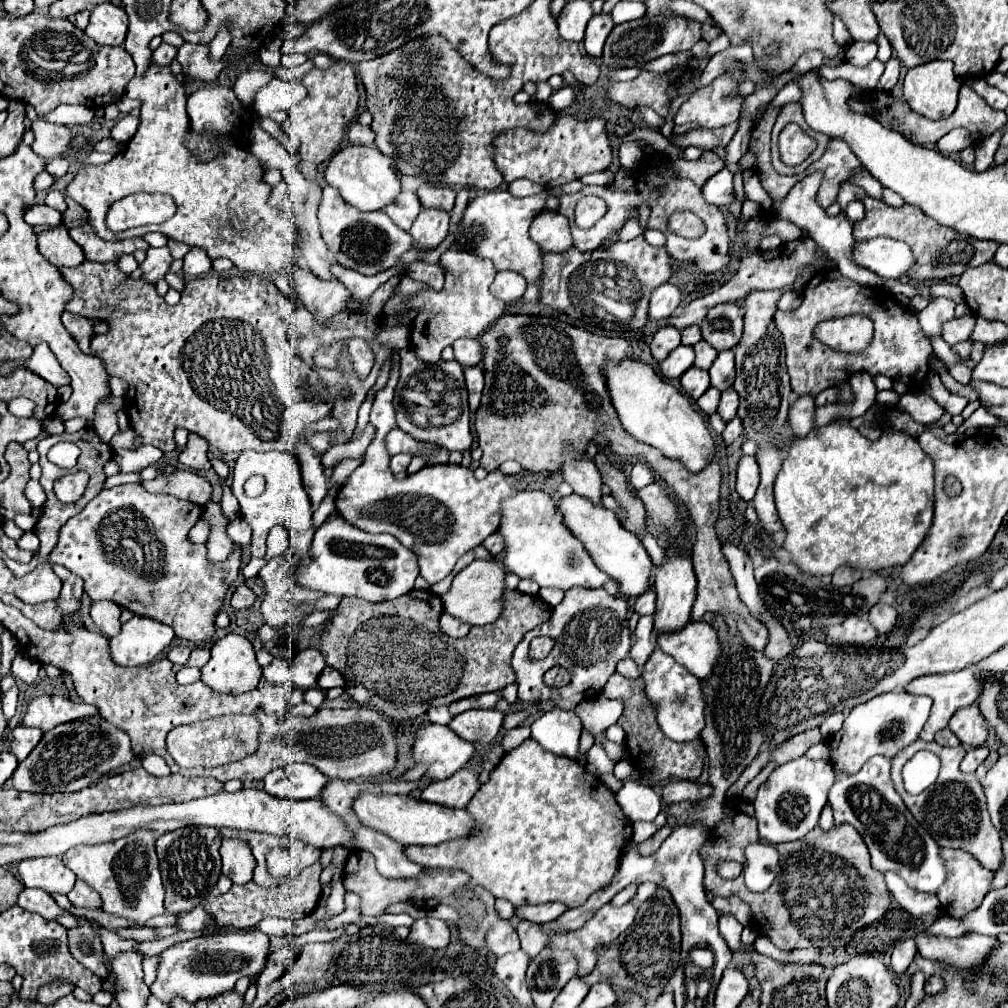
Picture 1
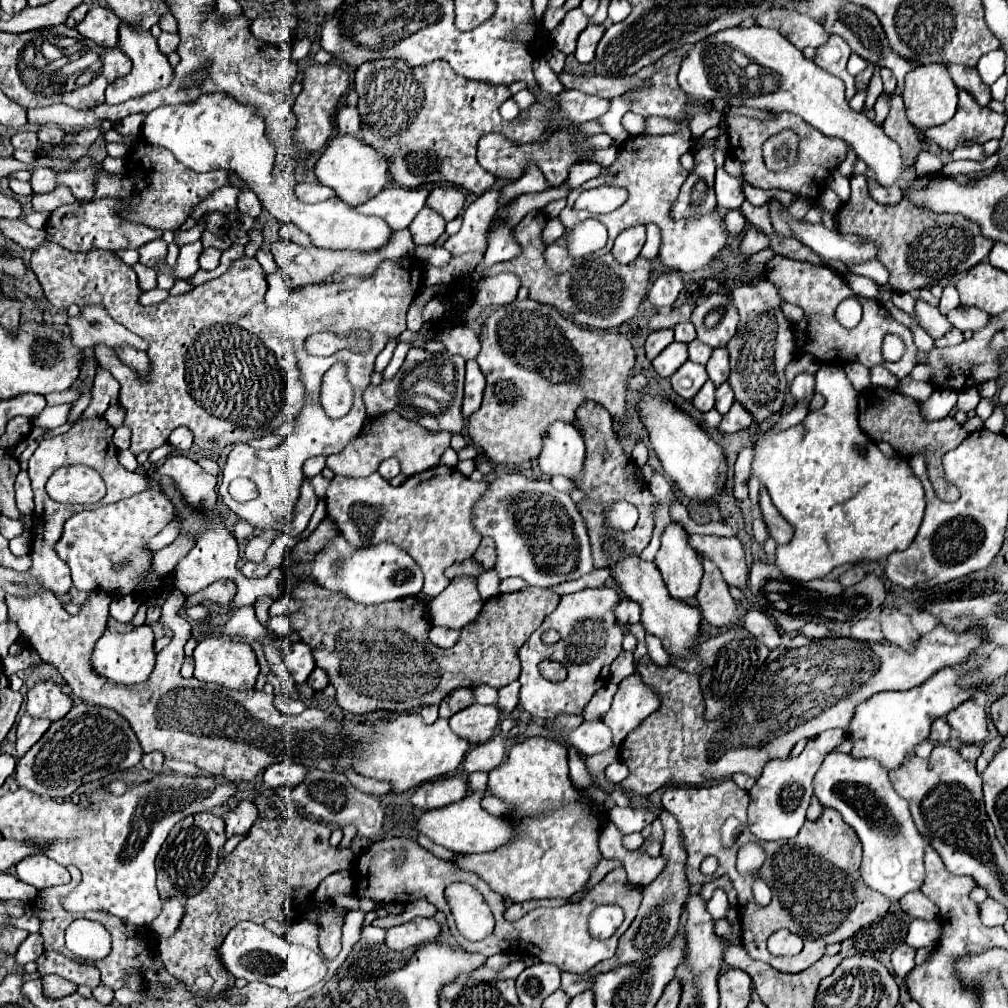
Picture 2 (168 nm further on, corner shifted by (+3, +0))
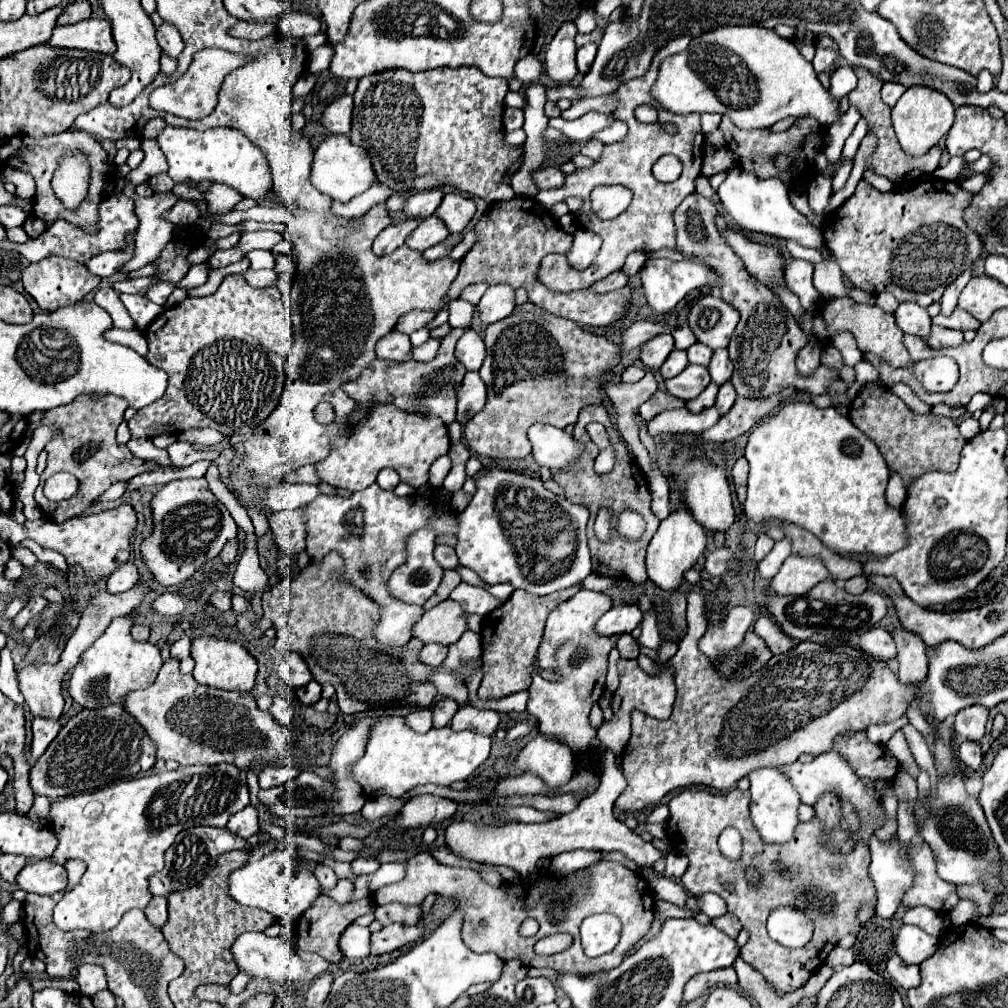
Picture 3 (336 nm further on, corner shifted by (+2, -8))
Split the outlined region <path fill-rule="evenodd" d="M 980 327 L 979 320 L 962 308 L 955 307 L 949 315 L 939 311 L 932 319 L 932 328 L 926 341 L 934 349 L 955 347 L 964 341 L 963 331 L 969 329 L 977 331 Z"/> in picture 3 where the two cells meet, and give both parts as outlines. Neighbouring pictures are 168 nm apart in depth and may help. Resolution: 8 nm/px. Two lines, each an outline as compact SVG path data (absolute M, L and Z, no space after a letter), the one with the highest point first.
M955 307L955 310L951 311L951 314L942 314L939 311L937 316L933 317L932 325L943 326L947 329L957 329L961 331L966 331L973 329L977 331L981 327L981 323L977 318L973 317L970 312L966 312L962 308Z
M932 325L927 344L931 348L955 347L964 341L963 331L957 329L947 329L943 326Z

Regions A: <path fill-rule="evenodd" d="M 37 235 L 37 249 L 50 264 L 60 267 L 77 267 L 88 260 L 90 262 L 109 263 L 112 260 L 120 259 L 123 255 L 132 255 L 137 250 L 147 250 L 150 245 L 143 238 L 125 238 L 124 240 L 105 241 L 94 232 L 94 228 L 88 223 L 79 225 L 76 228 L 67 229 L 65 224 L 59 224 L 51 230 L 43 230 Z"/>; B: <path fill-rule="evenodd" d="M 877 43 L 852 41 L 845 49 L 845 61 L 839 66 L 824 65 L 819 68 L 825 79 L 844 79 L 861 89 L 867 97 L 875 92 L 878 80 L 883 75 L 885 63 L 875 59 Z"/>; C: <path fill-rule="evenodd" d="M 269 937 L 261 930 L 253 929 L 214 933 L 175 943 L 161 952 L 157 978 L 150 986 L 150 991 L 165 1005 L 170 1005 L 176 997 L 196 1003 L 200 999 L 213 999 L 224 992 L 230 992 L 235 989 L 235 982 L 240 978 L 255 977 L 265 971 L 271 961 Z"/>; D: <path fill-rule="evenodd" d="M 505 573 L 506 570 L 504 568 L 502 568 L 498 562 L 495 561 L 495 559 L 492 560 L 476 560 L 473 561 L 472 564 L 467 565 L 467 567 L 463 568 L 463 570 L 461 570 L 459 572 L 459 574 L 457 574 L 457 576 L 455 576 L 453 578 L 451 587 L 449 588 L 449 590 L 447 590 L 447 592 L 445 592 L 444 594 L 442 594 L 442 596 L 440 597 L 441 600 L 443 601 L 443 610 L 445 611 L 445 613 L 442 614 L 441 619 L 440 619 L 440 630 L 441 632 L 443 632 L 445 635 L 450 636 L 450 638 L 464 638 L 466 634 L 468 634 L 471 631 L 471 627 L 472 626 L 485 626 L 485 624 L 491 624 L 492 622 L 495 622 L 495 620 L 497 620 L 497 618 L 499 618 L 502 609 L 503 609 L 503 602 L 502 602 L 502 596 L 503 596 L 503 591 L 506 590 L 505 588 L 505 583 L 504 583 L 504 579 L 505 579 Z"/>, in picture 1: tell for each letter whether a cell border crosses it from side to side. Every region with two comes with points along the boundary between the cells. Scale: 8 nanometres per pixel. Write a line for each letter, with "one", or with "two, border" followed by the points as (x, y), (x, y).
A: two, border (68, 229), (68, 234), (82, 249), (85, 259)
B: two, border (874, 59), (862, 66), (844, 62)
C: one
D: two, border (445, 613), (461, 619), (471, 626)

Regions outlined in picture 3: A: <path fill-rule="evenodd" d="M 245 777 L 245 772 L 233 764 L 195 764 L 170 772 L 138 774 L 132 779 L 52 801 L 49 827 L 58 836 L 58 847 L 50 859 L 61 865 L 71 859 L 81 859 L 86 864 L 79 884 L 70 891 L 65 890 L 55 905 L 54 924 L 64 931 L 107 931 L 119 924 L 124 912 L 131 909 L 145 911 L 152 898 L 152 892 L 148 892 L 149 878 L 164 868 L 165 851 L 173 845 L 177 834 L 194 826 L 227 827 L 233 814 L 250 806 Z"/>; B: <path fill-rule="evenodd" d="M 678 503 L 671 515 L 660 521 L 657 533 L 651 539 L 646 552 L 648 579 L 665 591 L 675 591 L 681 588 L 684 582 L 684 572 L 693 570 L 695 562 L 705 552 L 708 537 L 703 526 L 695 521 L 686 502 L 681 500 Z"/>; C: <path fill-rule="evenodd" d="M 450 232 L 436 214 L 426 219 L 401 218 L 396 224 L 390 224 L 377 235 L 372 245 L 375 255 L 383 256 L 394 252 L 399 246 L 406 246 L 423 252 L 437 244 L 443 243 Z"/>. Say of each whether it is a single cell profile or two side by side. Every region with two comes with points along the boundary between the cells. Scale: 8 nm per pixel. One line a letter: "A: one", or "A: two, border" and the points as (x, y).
A: one
B: one
C: two, border (422, 219), (406, 236), (406, 242)

